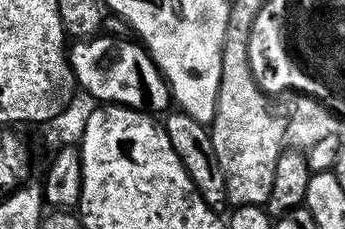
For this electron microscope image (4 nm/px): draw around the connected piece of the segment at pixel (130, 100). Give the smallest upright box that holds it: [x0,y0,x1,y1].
[68,34,170,113]

